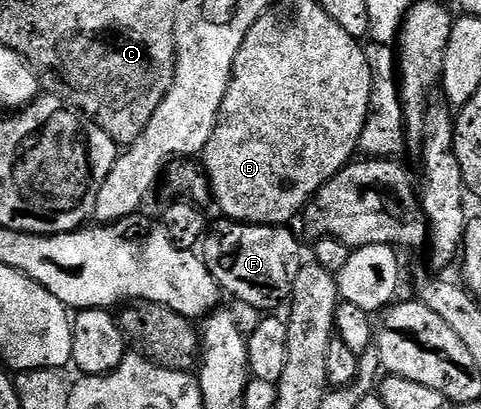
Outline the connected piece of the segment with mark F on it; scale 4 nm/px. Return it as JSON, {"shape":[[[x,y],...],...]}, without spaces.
{"shape":[[[236,223],[229,227],[231,228],[227,229],[217,240],[206,246],[205,252],[203,251],[205,265],[220,285],[222,293],[228,297],[230,295],[247,307],[261,312],[259,314],[271,314],[278,311],[279,306],[284,307],[292,299],[295,279],[305,263],[298,238],[290,231],[290,227],[284,225]]]}

